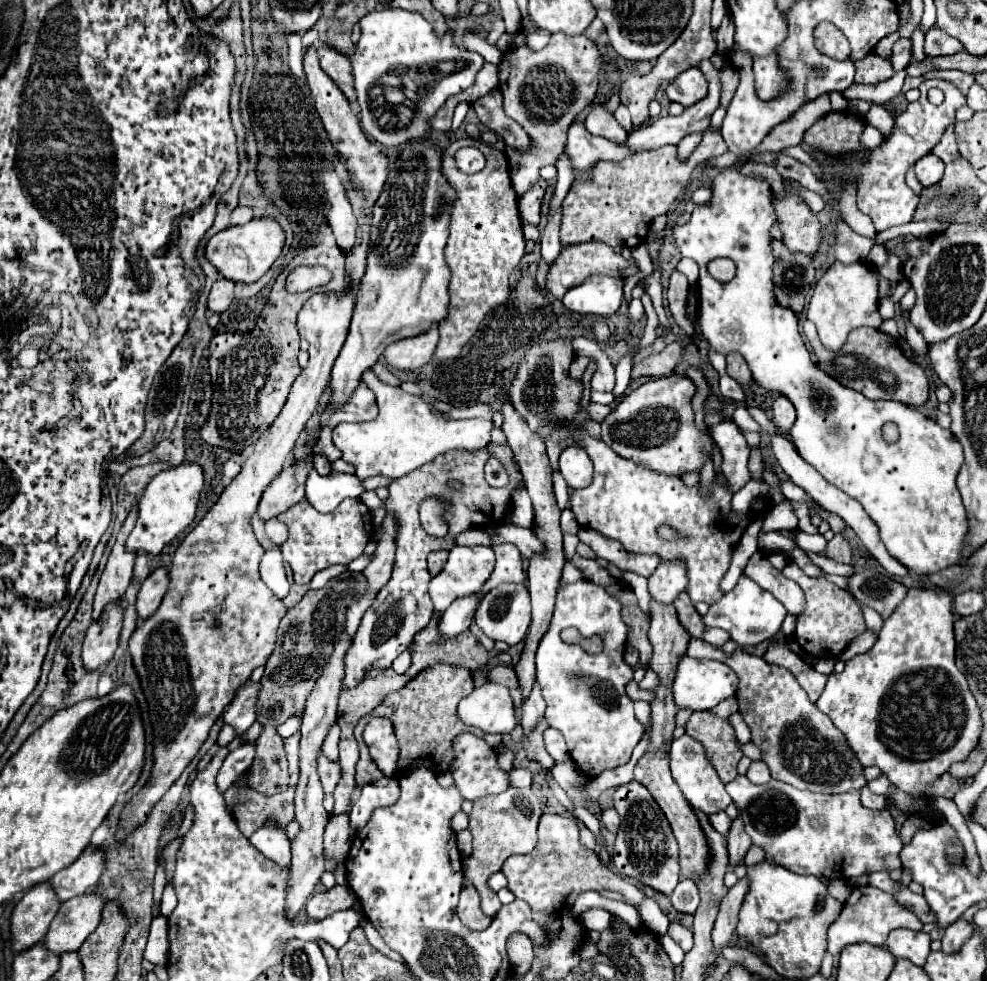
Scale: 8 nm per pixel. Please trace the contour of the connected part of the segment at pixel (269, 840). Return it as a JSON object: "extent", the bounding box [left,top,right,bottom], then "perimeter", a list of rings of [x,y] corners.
{"extent":[249,818,291,866],"perimeter":[[[269,818],[249,840],[267,858],[273,858],[281,866],[289,864],[289,860],[291,860],[291,840],[287,838],[287,830],[281,828],[273,818]]]}

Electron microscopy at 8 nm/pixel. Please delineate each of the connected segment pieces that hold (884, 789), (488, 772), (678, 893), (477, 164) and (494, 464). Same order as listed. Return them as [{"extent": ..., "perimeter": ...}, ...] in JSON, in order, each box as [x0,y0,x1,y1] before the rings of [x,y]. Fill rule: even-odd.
[{"extent":[869,774,891,794],"perimeter":[[[881,774],[881,776],[877,776],[875,780],[871,780],[871,782],[869,782],[869,788],[871,788],[875,794],[887,794],[889,788],[891,788],[891,784],[889,784],[889,780],[887,780],[887,774]]]},{"extent":[451,732,507,800],"perimeter":[[[465,732],[465,734],[457,736],[453,748],[455,748],[455,762],[453,762],[451,774],[465,800],[477,800],[481,796],[499,794],[507,788],[507,774],[497,768],[497,752],[493,748],[489,748],[481,738]]]},{"extent":[671,880,699,914],"perimeter":[[[681,880],[675,888],[675,894],[671,896],[671,904],[675,910],[685,912],[685,914],[695,914],[699,906],[699,888],[695,882]]]},{"extent":[455,147,486,174],"perimeter":[[[463,147],[455,155],[457,167],[466,174],[481,171],[486,164],[485,157],[475,147]]]},{"extent":[485,456,509,488],"perimeter":[[[491,456],[485,464],[485,478],[493,488],[505,488],[509,484],[509,474],[507,474],[503,462],[495,456]]]}]

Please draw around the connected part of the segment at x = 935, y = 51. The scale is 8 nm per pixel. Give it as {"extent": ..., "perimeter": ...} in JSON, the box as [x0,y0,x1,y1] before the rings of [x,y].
{"extent":[925,26,963,56],"perimeter":[[[931,26],[929,32],[925,34],[925,54],[927,56],[945,56],[945,54],[955,54],[959,50],[963,50],[961,42],[945,34],[939,26]]]}

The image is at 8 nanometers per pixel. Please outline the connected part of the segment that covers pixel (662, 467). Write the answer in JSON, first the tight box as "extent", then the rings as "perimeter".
{"extent":[601,376,715,476],"perimeter":[[[663,376],[649,380],[625,396],[617,408],[601,422],[601,436],[619,456],[633,460],[645,468],[683,476],[687,472],[701,472],[707,460],[713,460],[715,442],[709,430],[701,430],[695,424],[693,398],[697,384],[689,376]]]}

